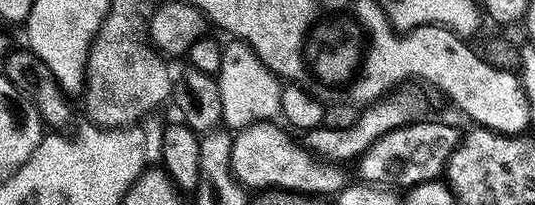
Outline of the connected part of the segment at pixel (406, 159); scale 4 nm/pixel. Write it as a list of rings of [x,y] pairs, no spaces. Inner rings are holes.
[[[415,119],[399,129],[388,131],[357,158],[357,175],[363,182],[383,187],[411,187],[425,181],[439,180],[446,172],[446,161],[460,140],[459,130],[442,121]]]

